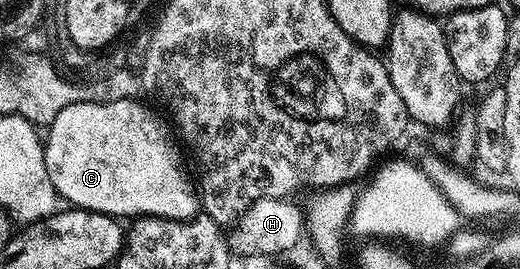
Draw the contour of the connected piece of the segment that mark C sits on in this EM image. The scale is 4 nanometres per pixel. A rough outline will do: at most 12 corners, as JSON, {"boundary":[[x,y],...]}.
{"boundary":[[140,100],[70,104],[47,130],[65,203],[197,217],[177,139]]}

